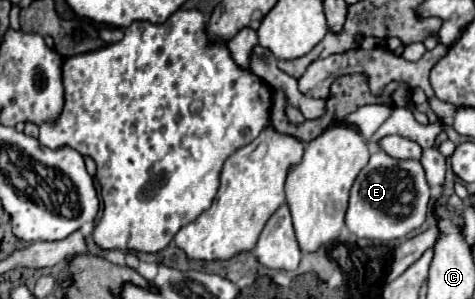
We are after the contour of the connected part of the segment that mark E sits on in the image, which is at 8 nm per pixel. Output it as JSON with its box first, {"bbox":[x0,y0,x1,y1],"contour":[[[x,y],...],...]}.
{"bbox":[345,149,431,239],"contour":[[[377,149],[351,187],[345,225],[351,233],[365,239],[405,239],[425,221],[425,215],[429,211],[429,199],[431,189],[425,181],[425,171],[419,161],[399,161],[389,157],[383,149]]]}

